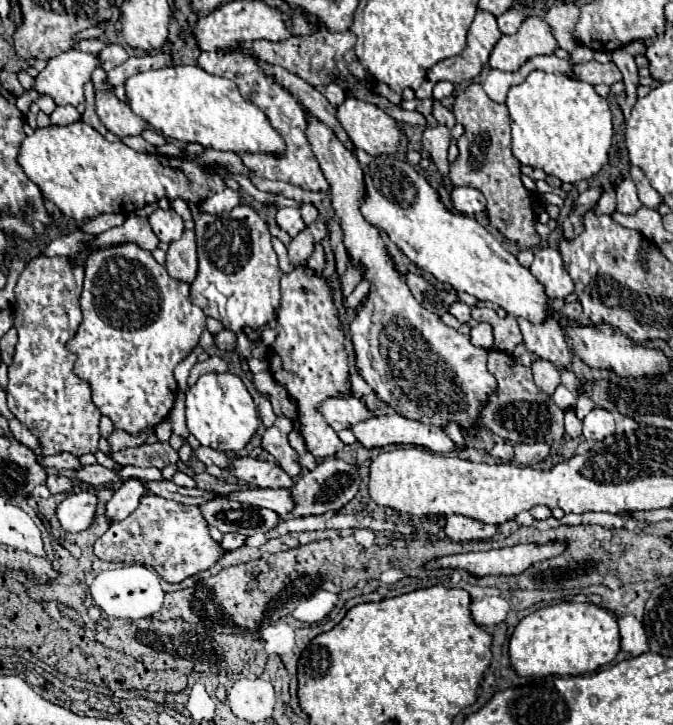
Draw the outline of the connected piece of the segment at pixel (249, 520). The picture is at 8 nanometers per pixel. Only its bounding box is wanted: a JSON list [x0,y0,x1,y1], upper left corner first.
[200,497,282,535]

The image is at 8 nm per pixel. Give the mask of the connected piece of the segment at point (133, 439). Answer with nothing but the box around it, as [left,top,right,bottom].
[108,429,154,449]

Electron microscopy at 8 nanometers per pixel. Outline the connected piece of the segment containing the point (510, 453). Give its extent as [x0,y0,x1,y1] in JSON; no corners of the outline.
[490,441,514,461]

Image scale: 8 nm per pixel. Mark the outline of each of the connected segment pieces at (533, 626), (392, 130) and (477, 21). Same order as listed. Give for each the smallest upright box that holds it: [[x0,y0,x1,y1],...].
[[510,601,620,677],[336,97,400,155],[426,11,502,85]]

